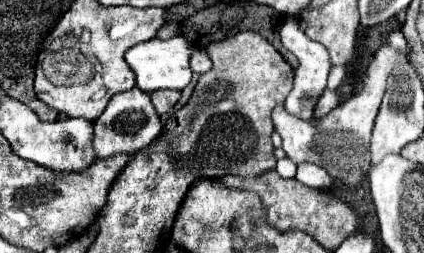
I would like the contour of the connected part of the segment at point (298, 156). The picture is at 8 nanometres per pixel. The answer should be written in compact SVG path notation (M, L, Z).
M384 43L376 53L374 59L368 65L362 91L354 97L350 97L346 103L332 109L326 117L304 121L294 117L292 113L286 113L284 105L276 105L272 111L272 123L278 135L282 137L282 149L294 163L316 163L324 167L334 179L340 179L346 185L360 185L364 177L370 171L370 135L372 125L378 115L380 101L384 97L386 81L396 67L396 63L402 63L402 55L392 45Z

